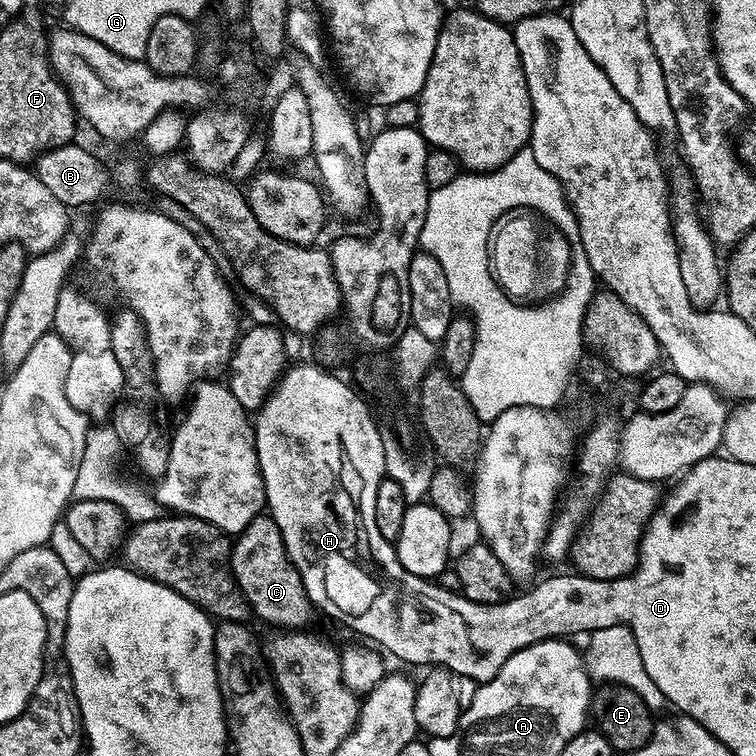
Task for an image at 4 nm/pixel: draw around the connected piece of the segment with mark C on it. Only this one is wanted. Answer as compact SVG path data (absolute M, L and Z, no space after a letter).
M268 514L255 516L235 540L230 575L244 596L251 615L268 624L280 624L276 626L285 626L290 630L305 625L302 623L307 620L310 611L308 595L298 570L286 554L286 546L272 517Z

